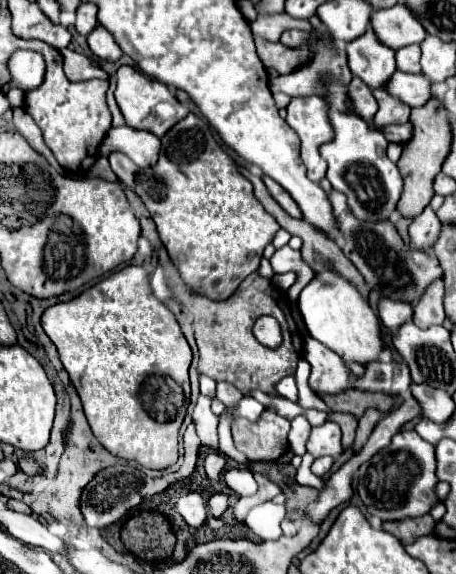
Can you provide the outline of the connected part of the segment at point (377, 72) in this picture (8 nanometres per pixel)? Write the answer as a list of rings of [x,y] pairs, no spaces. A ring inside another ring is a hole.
[[[370,28],[360,38],[348,42],[346,52],[352,74],[372,88],[382,88],[396,70],[394,50],[382,46]]]

